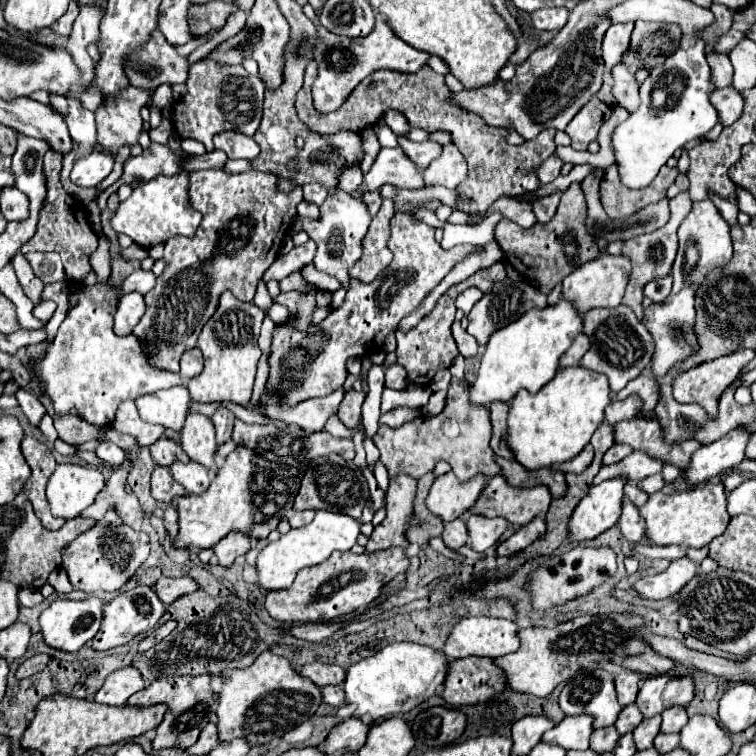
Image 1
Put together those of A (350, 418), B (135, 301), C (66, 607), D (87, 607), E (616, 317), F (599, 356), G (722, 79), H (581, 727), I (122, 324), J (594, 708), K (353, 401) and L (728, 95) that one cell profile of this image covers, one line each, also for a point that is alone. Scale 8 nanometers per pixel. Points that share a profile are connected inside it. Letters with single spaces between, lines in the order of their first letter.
A K
B I
C D
E F
G
H
J
L

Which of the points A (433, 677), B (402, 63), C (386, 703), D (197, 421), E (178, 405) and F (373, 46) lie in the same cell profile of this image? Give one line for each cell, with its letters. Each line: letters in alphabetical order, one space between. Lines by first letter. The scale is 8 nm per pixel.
A C
B F
D
E

